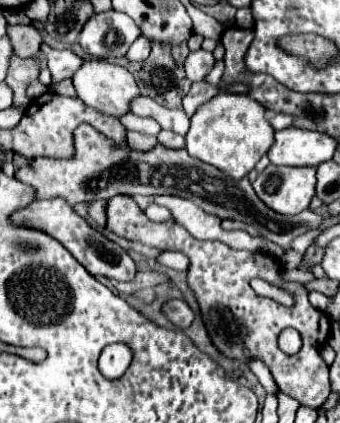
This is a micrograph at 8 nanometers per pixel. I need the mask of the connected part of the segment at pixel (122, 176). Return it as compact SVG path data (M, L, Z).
M80 123L74 133L76 139L76 157L66 161L56 161L50 157L38 157L30 163L30 167L20 169L16 179L32 185L36 189L38 199L62 197L66 203L76 205L92 199L110 199L112 195L176 195L190 199L206 213L218 215L220 219L238 219L254 225L262 237L272 239L274 243L288 247L294 237L318 229L324 223L324 217L304 209L298 215L280 215L266 207L258 195L254 193L248 177L236 181L226 173L210 167L208 163L200 163L190 157L186 149L166 149L156 145L148 153L138 151L122 151L114 147L104 135L100 135L88 123Z

